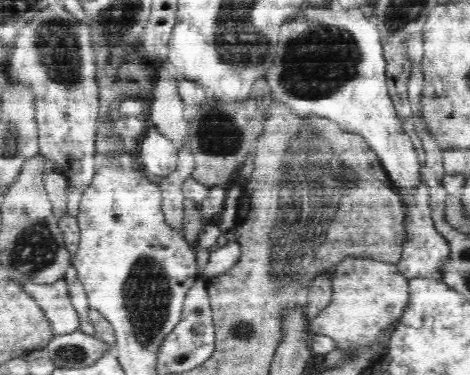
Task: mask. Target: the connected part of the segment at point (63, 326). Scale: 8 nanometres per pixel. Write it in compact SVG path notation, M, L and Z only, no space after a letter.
M65 280L49 285L27 284L23 290L43 311L54 336L69 334L80 329L77 312L72 306Z

